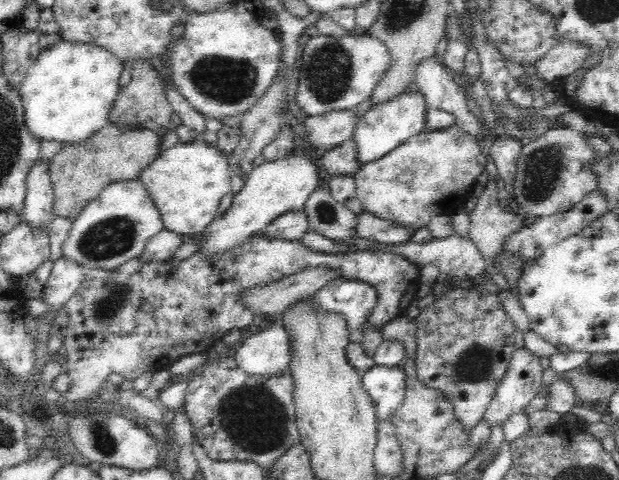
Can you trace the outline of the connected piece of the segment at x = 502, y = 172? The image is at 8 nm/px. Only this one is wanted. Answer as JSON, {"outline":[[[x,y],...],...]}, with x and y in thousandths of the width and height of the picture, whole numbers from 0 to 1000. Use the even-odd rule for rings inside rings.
{"outline":[[[805,283],[792,306],[790,327],[795,327],[806,367],[816,379],[816,400],[829,413],[829,379],[832,379],[834,338],[840,323],[843,300],[834,283]]]}

